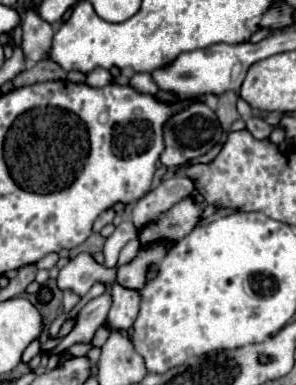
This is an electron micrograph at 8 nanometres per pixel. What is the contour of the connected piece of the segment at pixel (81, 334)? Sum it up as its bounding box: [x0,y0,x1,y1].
[55,284,111,354]

